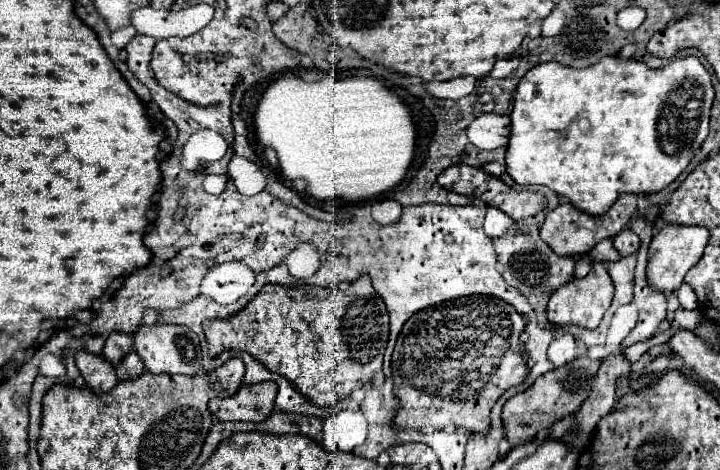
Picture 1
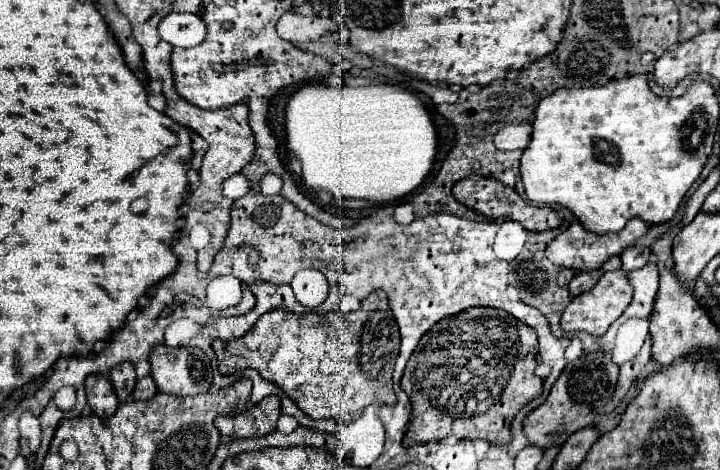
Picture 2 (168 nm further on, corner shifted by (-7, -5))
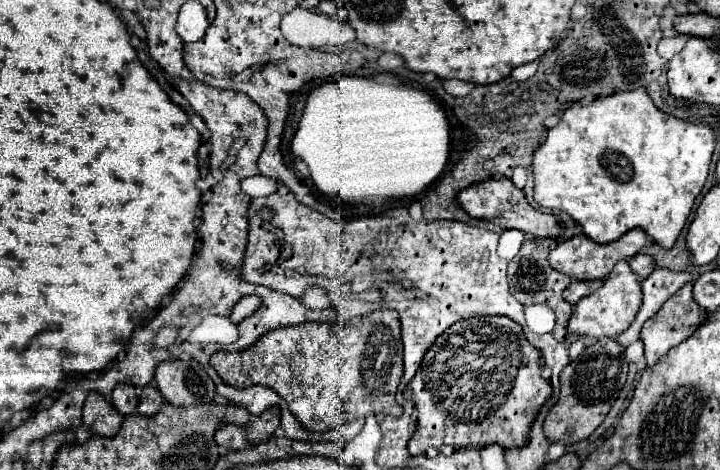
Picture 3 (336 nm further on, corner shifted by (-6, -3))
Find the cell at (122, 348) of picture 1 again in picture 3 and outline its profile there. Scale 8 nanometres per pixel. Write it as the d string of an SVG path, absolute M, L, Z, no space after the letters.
M117 385L115 391L111 393L111 403L113 407L121 413L121 415L135 415L137 413L137 403L139 403L139 397L137 397L137 391L135 387L131 385Z

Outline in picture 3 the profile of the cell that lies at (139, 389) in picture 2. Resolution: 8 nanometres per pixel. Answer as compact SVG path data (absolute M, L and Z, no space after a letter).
M147 385L147 387L143 387L143 389L141 389L139 407L137 407L137 413L139 413L139 415L153 417L153 415L157 415L157 413L159 413L161 405L163 405L163 397L161 397L161 393L159 393L155 387Z

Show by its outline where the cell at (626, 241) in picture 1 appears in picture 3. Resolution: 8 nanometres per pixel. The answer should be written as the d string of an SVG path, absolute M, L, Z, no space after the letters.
M639 253L639 257L633 257L633 259L629 261L629 267L633 269L635 275L639 275L641 279L645 279L645 277L649 277L649 275L653 273L653 269L655 269L655 261L653 261L651 255L643 255L643 253Z

